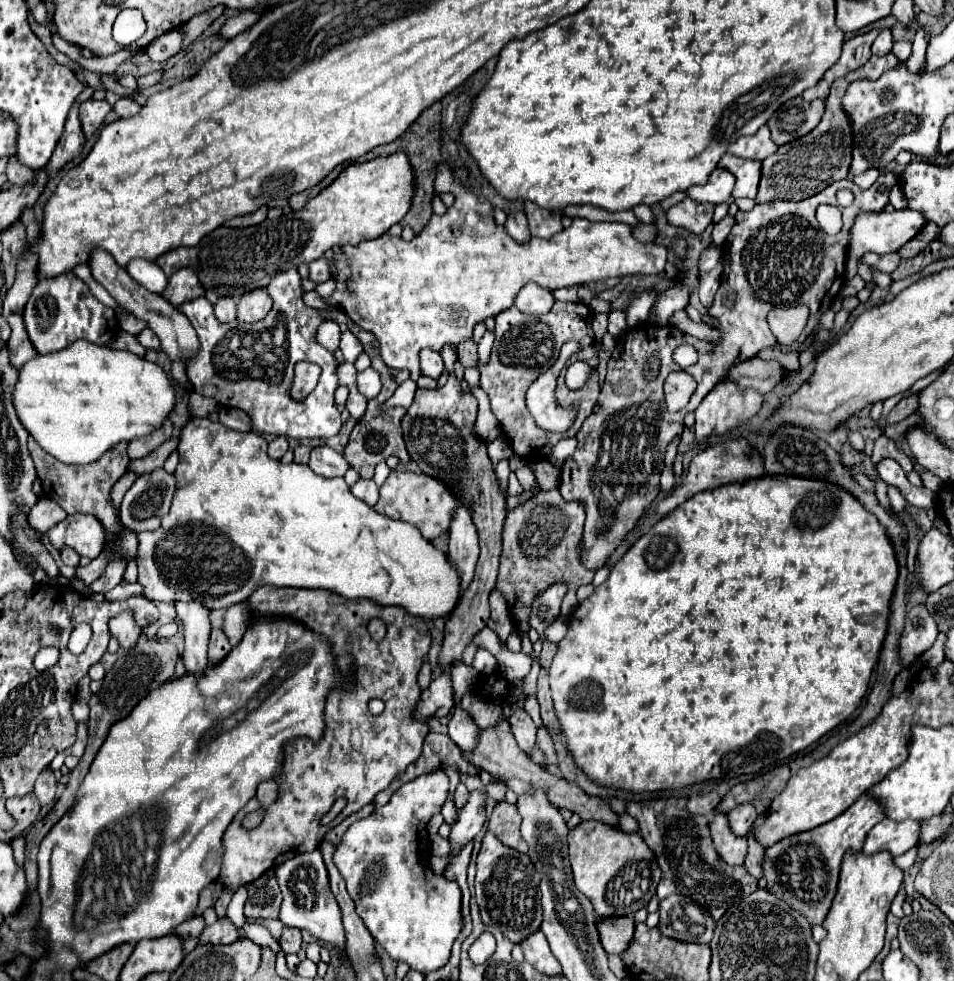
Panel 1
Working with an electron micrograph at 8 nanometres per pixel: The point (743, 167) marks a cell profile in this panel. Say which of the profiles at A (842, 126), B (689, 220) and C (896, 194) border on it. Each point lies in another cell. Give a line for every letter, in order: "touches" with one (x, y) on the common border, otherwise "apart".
A: touches (759, 180)
B: apart
C: apart

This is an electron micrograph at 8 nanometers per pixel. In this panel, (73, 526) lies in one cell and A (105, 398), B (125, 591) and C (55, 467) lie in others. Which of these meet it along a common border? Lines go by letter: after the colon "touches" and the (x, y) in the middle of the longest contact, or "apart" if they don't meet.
A: apart
B: apart
C: touches (97, 519)

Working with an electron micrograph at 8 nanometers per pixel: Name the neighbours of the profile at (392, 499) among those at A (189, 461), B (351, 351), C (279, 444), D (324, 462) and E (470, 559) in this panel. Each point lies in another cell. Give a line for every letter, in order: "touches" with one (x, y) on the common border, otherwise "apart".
A: touches (403, 521)
B: apart
C: apart
D: apart
E: touches (451, 519)

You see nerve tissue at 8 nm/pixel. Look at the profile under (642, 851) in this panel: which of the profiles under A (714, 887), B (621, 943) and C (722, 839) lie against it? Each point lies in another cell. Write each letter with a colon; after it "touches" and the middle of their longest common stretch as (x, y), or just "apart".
A: touches (655, 859)
B: touches (615, 916)
C: apart

